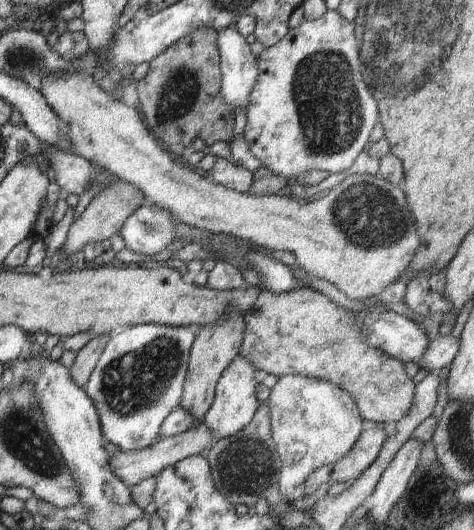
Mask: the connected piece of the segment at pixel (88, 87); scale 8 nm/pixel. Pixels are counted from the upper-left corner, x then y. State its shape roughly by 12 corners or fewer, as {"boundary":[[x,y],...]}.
{"boundary":[[89,74],[43,77],[72,153],[185,225],[291,251],[365,301],[420,244],[405,193],[310,203],[181,166]]}

